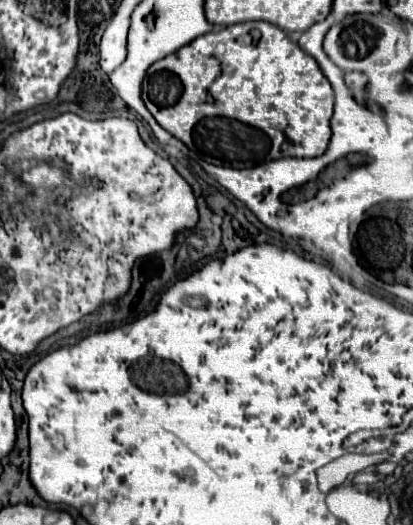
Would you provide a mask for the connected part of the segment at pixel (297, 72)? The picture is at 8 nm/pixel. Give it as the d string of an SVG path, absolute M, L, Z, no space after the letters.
M251 21L251 23L237 23L231 27L225 27L221 31L211 31L205 33L201 37L197 37L195 41L191 41L189 45L181 47L179 51L175 51L173 55L167 55L165 59L153 63L147 71L145 83L143 83L143 101L147 105L147 109L153 113L153 117L157 119L159 125L165 125L165 129L169 129L169 133L173 133L179 141L183 141L191 151L195 151L203 161L207 163L215 163L215 165L225 165L225 167L251 167L263 161L271 161L283 155L291 155L291 157L319 157L325 153L329 139L331 139L331 115L333 115L333 89L329 85L329 81L325 79L325 75L321 73L317 61L313 57L309 57L307 53L303 53L303 49L297 43L291 43L289 37L275 25L265 23L265 21Z

